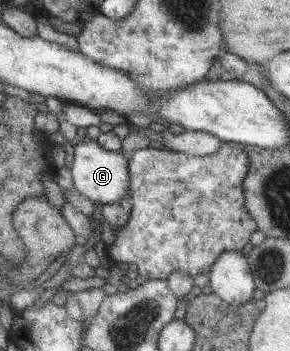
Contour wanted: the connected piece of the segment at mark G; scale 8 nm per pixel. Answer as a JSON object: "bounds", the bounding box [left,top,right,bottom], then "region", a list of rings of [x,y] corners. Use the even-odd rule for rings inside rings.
{"bounds":[70,137,130,205],"region":[[[83,137],[82,139],[79,138],[79,142],[75,143],[73,145],[73,148],[74,148],[73,161],[71,162],[70,172],[72,176],[72,184],[75,190],[79,192],[79,194],[85,196],[85,198],[87,198],[87,200],[91,200],[91,202],[99,203],[102,205],[113,204],[113,202],[119,202],[121,198],[125,198],[125,194],[128,194],[128,199],[130,200],[129,198],[129,192],[130,192],[129,169],[127,169],[127,157],[125,156],[125,154],[123,154],[120,151],[111,152],[109,150],[104,150],[104,148],[101,148],[101,146],[99,146],[99,144],[97,144],[96,141],[86,138],[86,137]]]}

